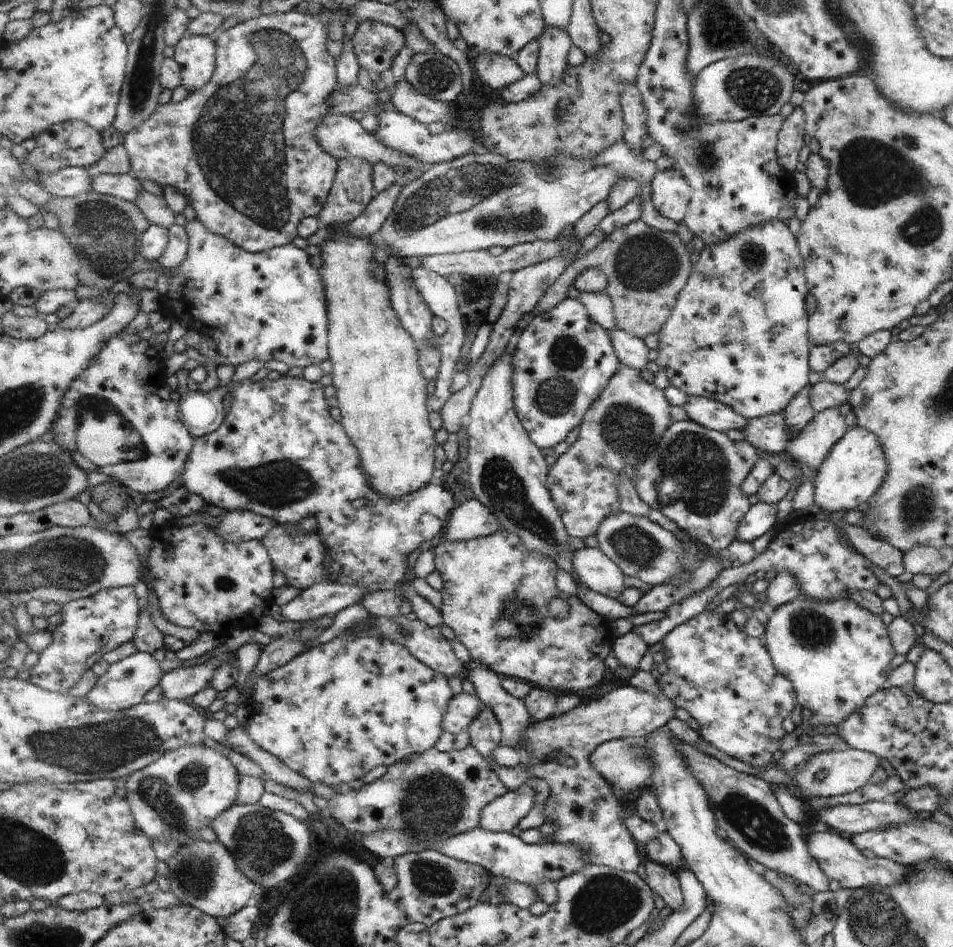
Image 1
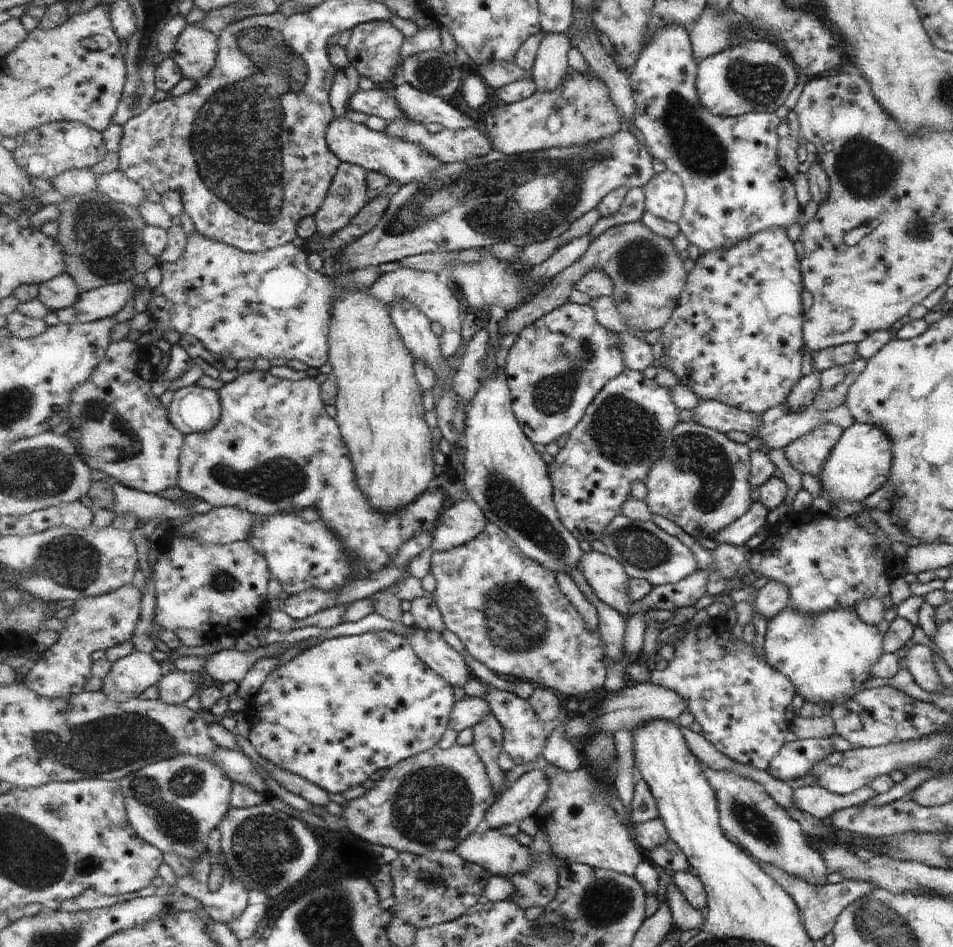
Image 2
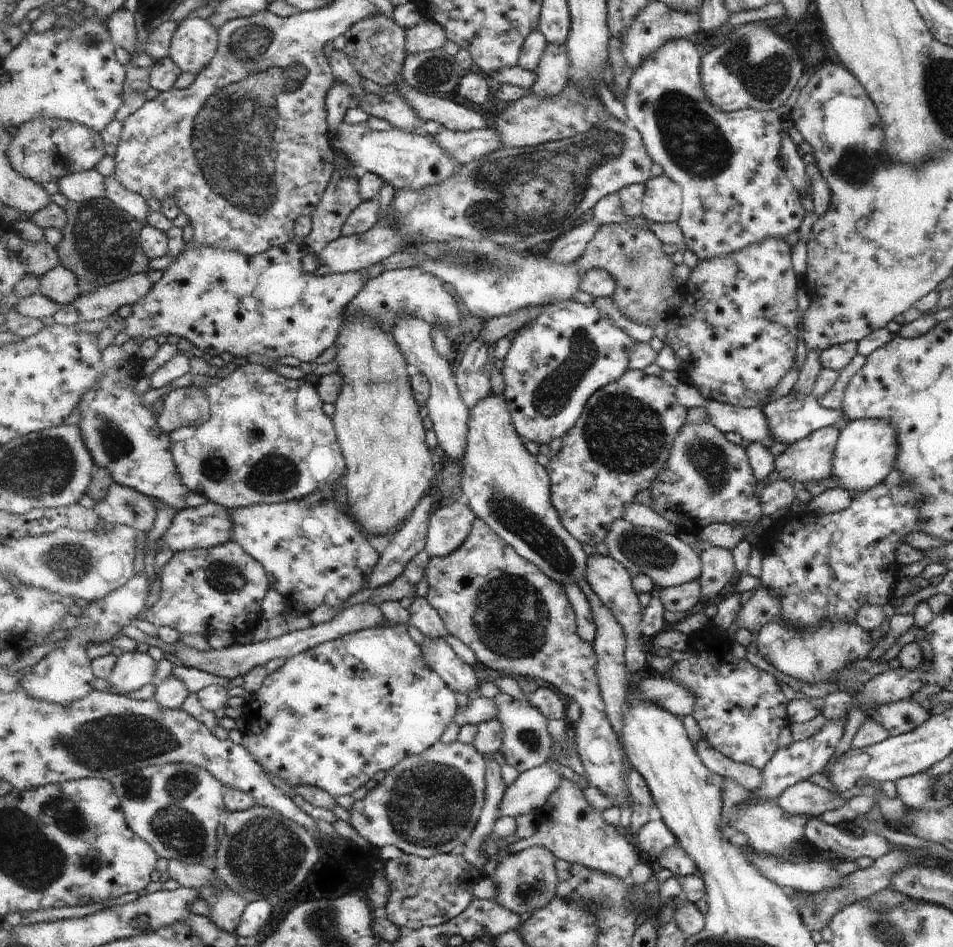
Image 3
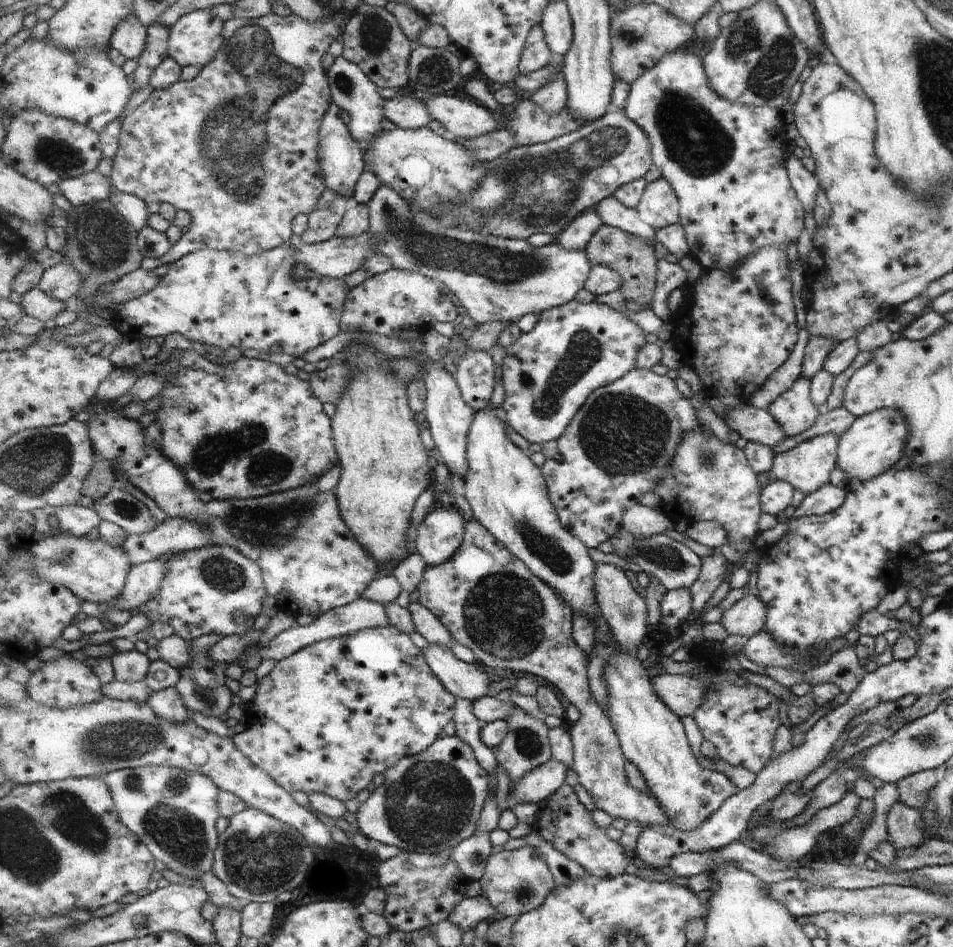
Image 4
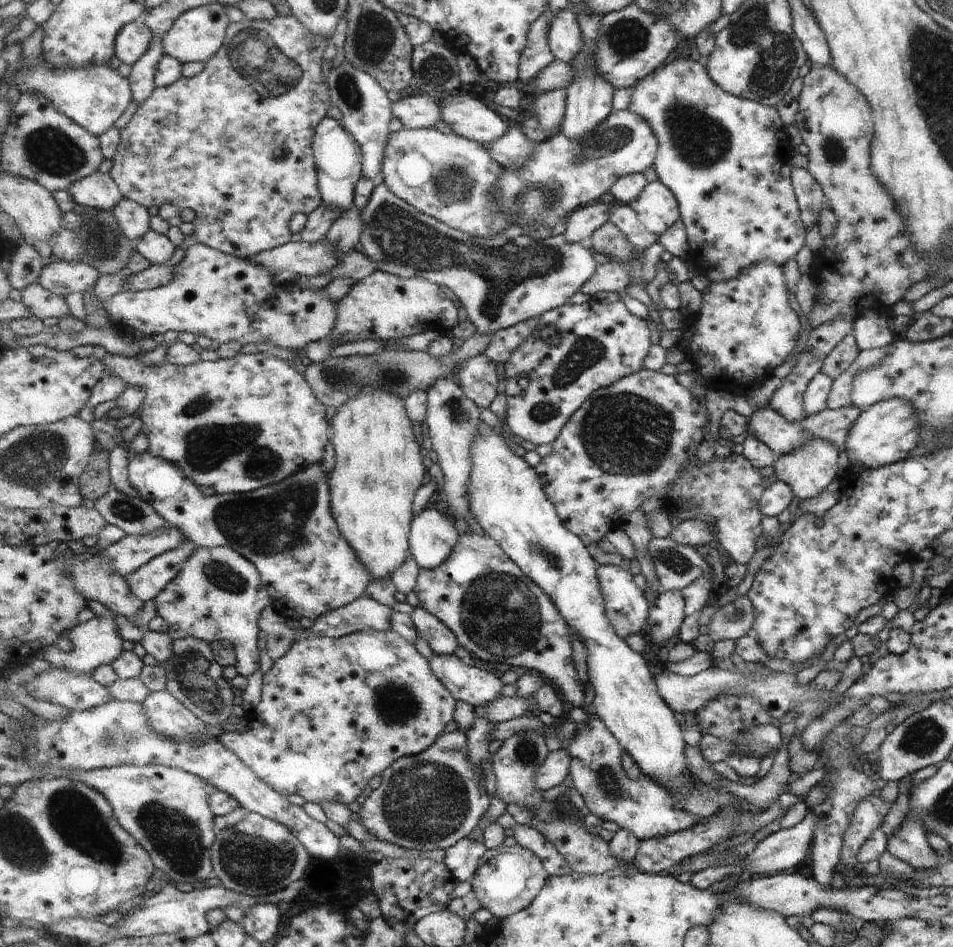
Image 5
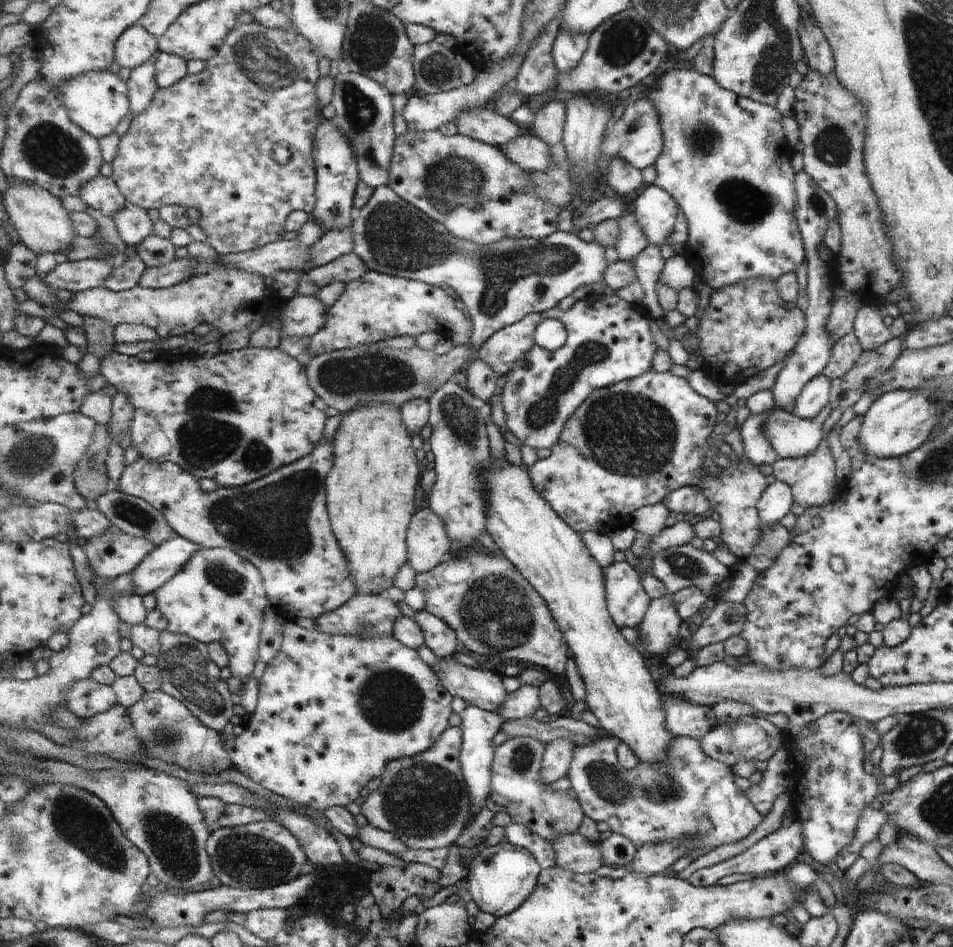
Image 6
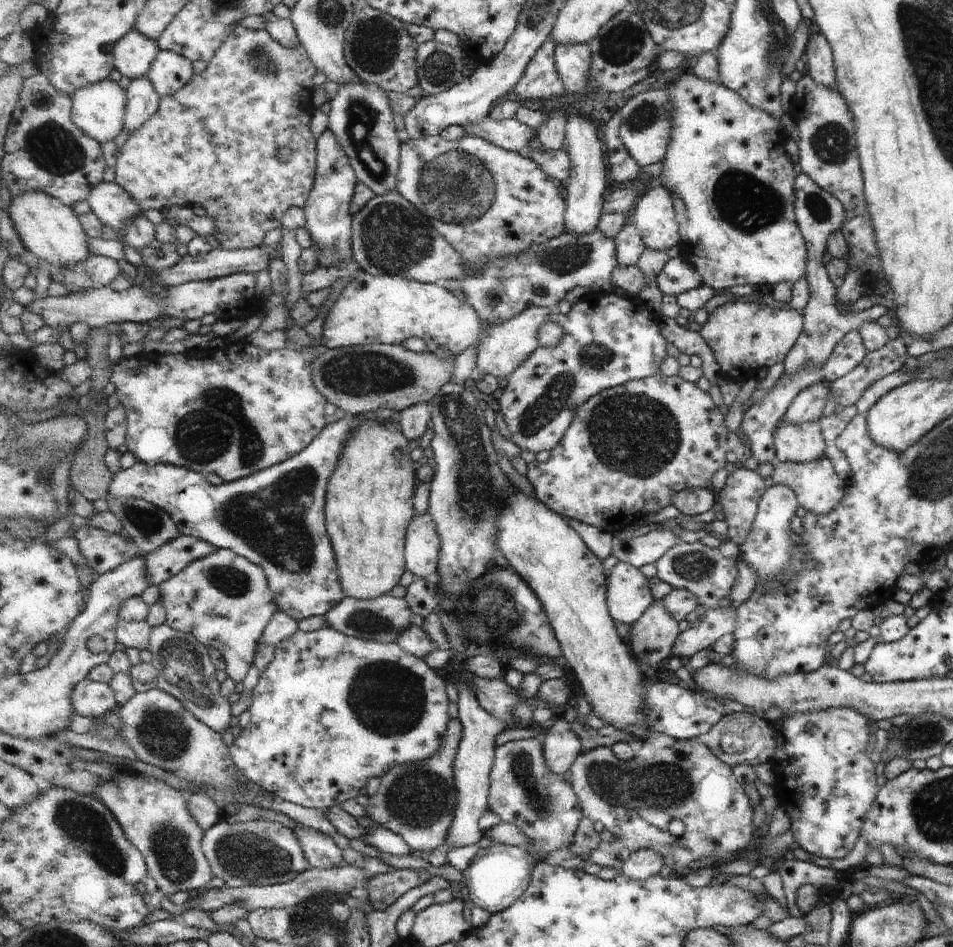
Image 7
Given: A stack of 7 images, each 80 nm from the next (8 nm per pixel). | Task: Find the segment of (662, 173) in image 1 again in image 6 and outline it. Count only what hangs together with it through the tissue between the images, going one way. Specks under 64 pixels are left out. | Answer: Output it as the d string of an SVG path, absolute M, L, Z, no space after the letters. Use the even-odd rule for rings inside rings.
M647 185L629 206L637 215L651 245L661 246L673 234L679 216L678 202L662 186Z

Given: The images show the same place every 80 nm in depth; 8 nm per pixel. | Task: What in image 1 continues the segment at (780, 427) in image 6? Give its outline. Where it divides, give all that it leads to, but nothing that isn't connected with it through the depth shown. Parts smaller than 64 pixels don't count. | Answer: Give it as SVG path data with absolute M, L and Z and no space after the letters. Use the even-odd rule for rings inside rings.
M688 395L688 401L683 405L687 420L695 421L705 428L727 432L727 430L742 430L748 420L735 412L725 403L699 395Z

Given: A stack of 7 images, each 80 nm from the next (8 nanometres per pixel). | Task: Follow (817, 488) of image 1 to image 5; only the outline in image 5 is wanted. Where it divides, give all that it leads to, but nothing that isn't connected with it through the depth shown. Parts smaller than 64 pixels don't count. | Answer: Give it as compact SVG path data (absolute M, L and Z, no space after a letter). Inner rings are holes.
M900 398L879 401L863 409L854 420L844 438L844 452L851 465L878 469L879 467L903 461L909 450L918 444L919 426L916 414L907 402Z

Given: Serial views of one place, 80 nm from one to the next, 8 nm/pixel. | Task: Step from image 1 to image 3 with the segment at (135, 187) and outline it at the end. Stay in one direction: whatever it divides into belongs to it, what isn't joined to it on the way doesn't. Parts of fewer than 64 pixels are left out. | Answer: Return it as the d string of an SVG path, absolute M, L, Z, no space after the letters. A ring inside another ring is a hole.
M115 175L106 177L106 198L111 199L119 208L127 211L140 224L146 224L145 220L150 213L149 206L145 202L146 198L142 194L125 188Z

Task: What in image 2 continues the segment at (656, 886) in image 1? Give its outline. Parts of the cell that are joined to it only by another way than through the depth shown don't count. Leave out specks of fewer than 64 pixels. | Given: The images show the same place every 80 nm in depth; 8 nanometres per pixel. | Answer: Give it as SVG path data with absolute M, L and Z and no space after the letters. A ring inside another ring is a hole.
M673 882L669 883L669 887L665 893L665 900L670 906L675 926L679 930L691 930L691 928L703 928L706 918L701 916L701 912L693 908L685 895L675 886Z

